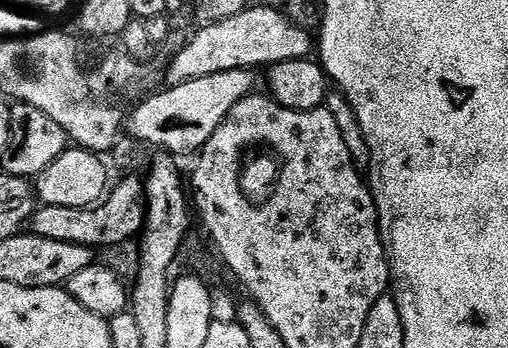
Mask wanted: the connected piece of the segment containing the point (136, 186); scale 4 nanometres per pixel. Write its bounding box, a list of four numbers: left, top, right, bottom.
[31,176,146,250]

